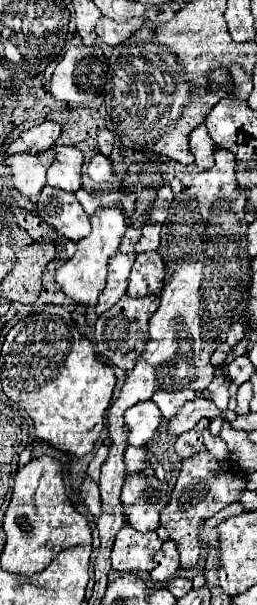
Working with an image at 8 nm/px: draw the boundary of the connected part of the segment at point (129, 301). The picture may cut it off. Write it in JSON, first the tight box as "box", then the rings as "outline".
{"box":[95,295,159,373],"outline":[[[123,295],[109,311],[105,311],[95,325],[95,343],[97,343],[97,353],[109,363],[109,365],[117,365],[119,369],[123,369],[125,373],[129,373],[135,365],[135,361],[139,359],[139,353],[143,351],[143,345],[147,343],[147,323],[155,311],[155,307],[159,307],[159,297],[143,297],[143,299],[135,299],[131,295]]]}

